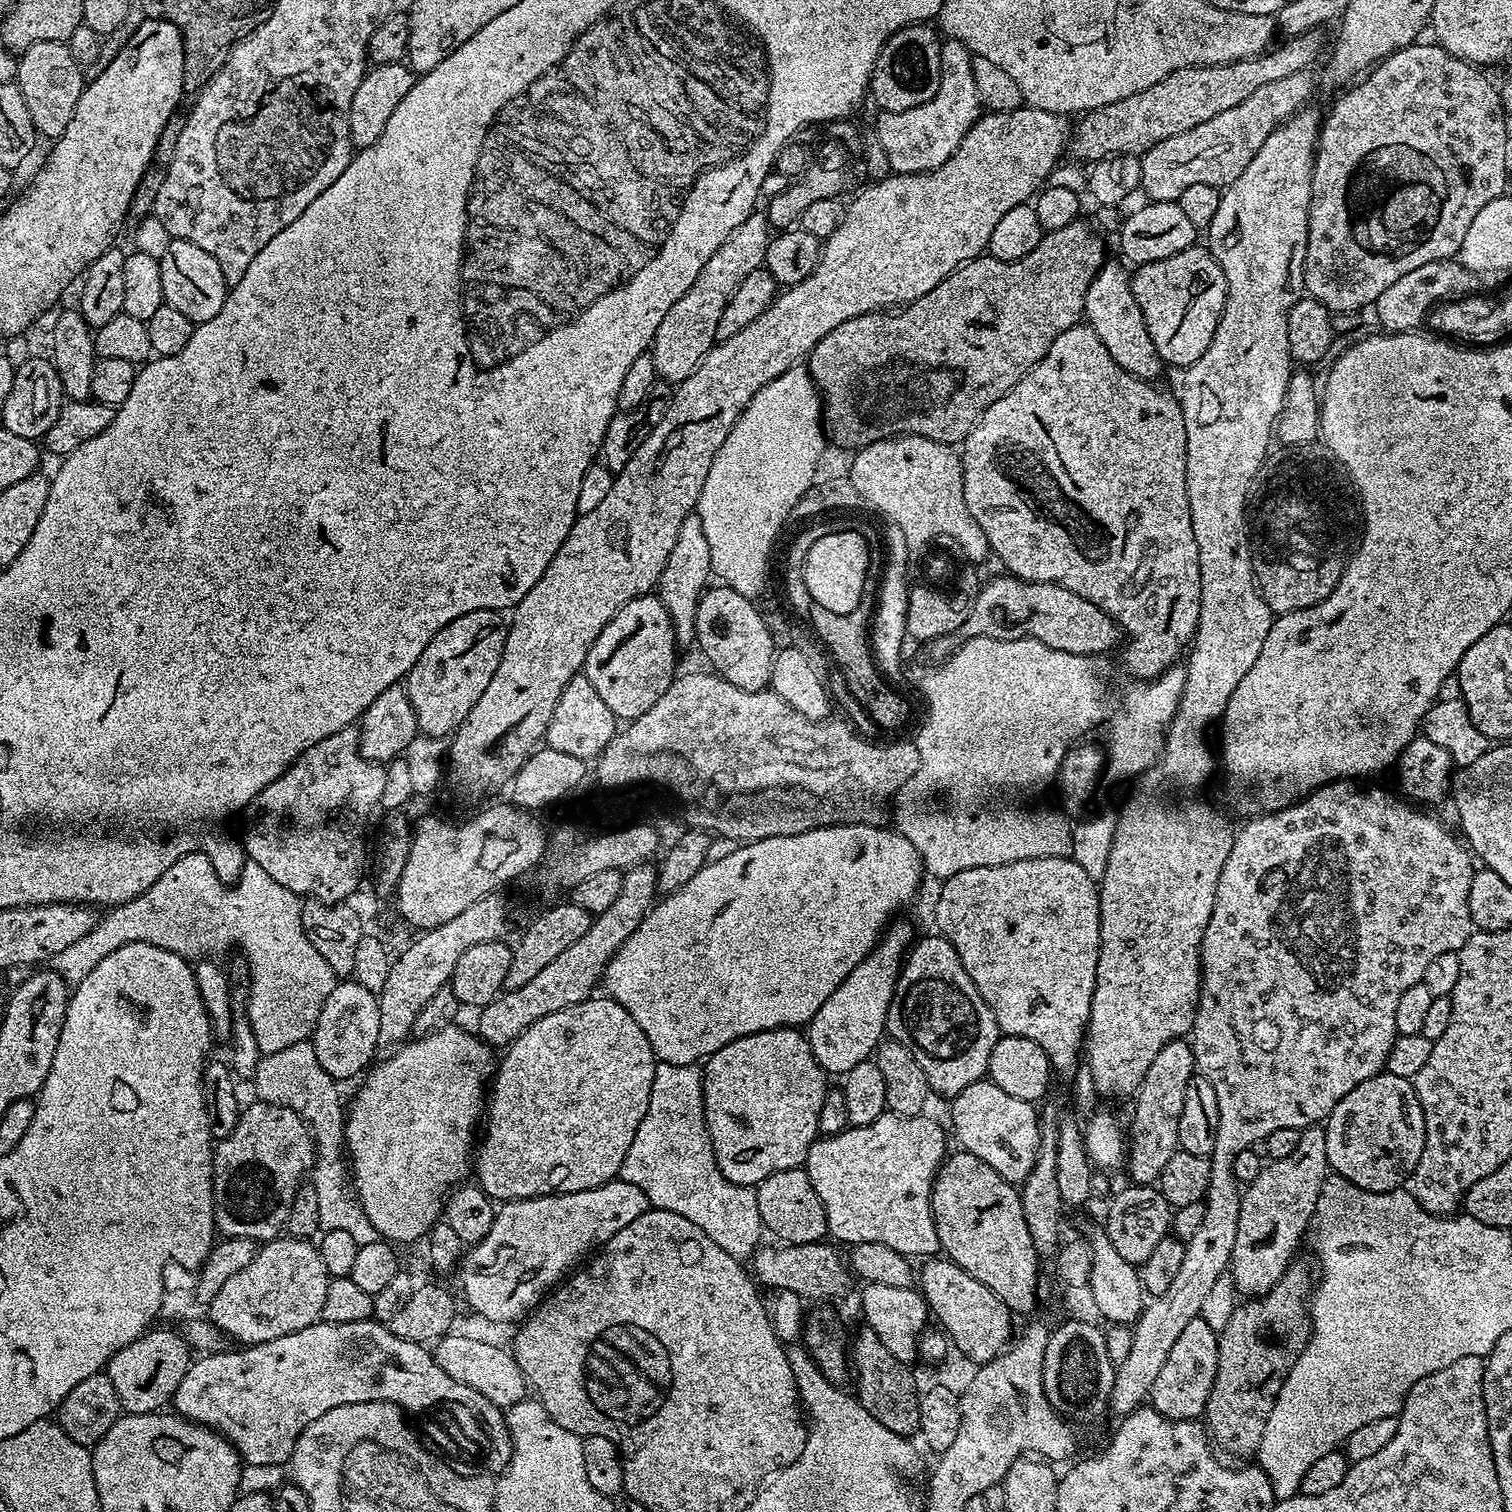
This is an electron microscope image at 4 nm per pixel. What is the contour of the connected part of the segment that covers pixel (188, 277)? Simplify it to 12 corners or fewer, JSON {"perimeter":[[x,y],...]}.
{"perimeter":[[172,238],[159,258],[164,303],[193,325],[229,284],[202,246]]}

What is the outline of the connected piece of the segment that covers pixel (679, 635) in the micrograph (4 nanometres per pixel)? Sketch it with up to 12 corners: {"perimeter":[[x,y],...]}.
{"perimeter":[[699,515],[687,516],[666,558],[658,595],[677,645],[696,638],[710,584]]}

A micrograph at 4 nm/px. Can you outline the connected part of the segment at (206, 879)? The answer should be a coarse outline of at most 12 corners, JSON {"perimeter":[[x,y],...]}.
{"perimeter":[[184,853],[50,961],[75,986],[130,942],[241,948],[262,1054],[312,1036],[338,981],[301,897]]}

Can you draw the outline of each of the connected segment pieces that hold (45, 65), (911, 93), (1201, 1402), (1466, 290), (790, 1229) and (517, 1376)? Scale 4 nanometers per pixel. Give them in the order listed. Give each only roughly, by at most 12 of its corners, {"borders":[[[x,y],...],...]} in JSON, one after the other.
{"borders":[[[67,43],[19,53],[14,82],[41,137],[70,126],[86,83]],[[898,30],[874,62],[880,112],[914,110],[940,85],[941,41]],[[1182,1326],[1150,1407],[1171,1420],[1203,1417],[1218,1370],[1218,1333]],[[1456,258],[1426,262],[1378,294],[1385,333],[1417,331],[1437,304],[1479,293]],[[803,1167],[755,1185],[760,1223],[785,1245],[828,1236]],[[447,1335],[450,1378],[506,1410],[529,1395],[507,1347]]]}

